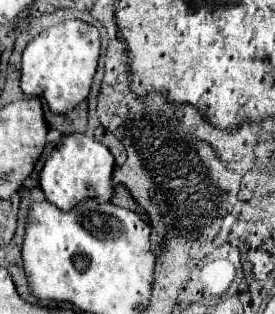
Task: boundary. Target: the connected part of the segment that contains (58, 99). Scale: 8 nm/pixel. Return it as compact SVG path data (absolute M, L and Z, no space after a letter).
M65 21L45 29L23 51L21 89L29 97L47 101L51 113L67 113L87 99L99 59L99 29L83 21Z

